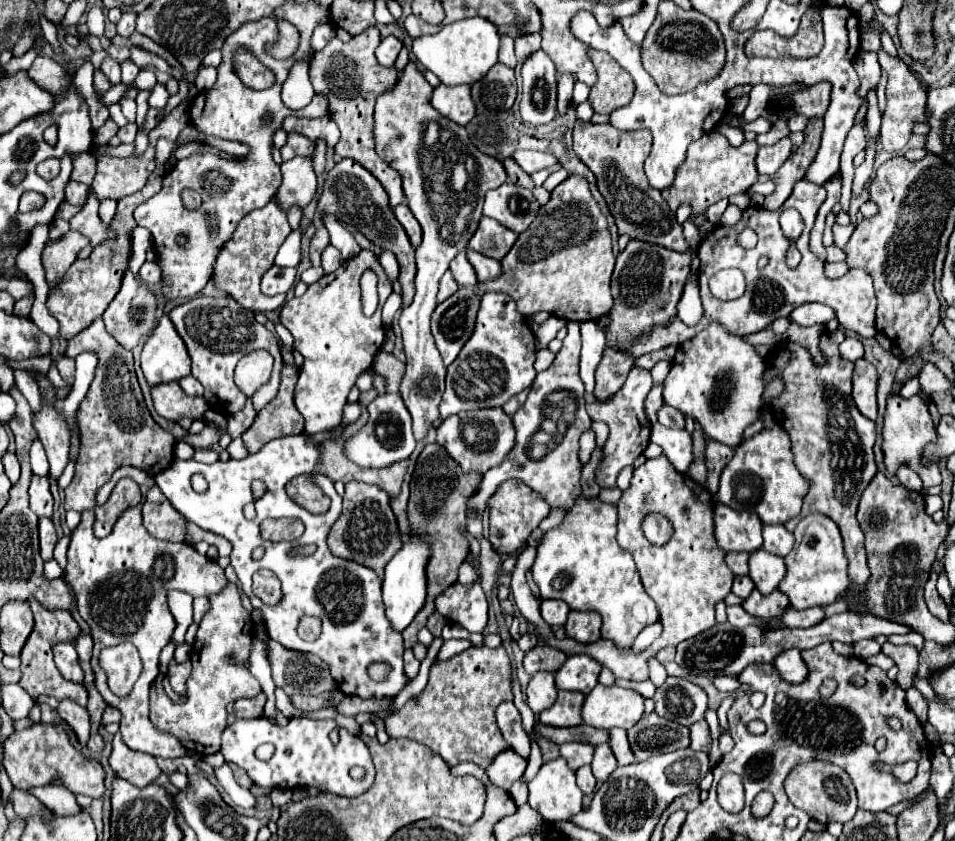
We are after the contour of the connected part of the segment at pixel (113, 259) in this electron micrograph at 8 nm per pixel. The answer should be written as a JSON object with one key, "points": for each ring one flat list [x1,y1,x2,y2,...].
{"points":[[159,140,157,142,157,152,155,152,155,170,151,172,145,188,141,188,139,192,125,196,117,202,117,212,115,218,111,220,109,228,115,230,115,238,109,238,105,242,101,242,99,246,93,248,91,256,87,260,75,260,73,266,67,270,63,280,57,284,55,290,49,292,47,298,47,308,51,312,51,316,59,322,59,332,65,340,73,338,75,334,79,334,83,328,87,328,95,318,99,318,105,308,111,304,111,298,115,298,115,294,119,292,119,282,123,278,123,274,129,270,129,258,131,258,131,232,137,226,135,218,133,218,133,210,147,202,153,194,157,194,162,188,163,176,165,176,165,162,169,160,169,154,173,150,173,142,169,140]]}

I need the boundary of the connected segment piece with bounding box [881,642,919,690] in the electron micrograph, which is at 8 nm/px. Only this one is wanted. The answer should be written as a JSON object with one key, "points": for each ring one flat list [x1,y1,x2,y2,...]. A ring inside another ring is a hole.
{"points":[[885,642,881,647,881,652,895,660,898,668,896,682,899,686,903,686,904,690,913,687,913,680,919,666,917,650,913,646,895,646,891,642]]}

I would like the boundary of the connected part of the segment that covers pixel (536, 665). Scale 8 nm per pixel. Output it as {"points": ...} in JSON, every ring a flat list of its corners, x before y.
{"points":[[537,644,535,648,531,648,525,658,523,658,523,668,527,674,535,674,535,672,541,672,541,670,547,670,547,672,555,672,563,662,567,660,567,654,557,650,557,648,551,648,551,646,545,646,545,644]]}

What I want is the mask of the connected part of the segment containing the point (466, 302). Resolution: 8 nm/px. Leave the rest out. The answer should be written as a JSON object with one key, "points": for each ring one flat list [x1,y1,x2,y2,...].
{"points":[[465,288,457,290,451,298,435,308,431,318,431,332,445,366,457,358,463,344,469,340,475,328,479,300,481,294,475,288]]}

